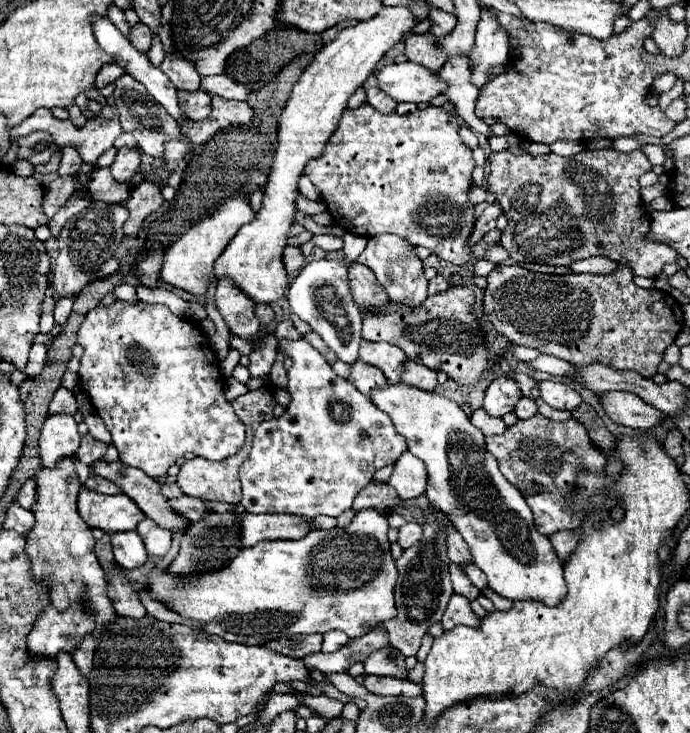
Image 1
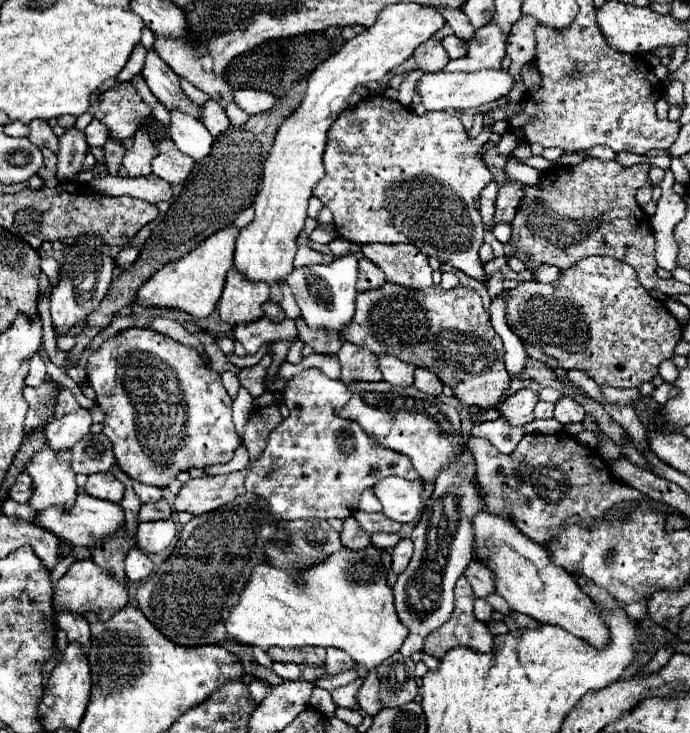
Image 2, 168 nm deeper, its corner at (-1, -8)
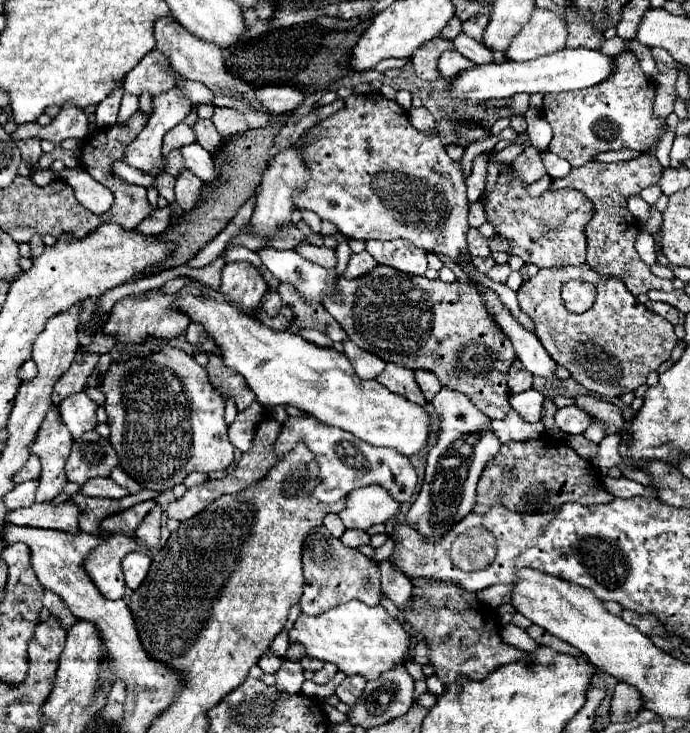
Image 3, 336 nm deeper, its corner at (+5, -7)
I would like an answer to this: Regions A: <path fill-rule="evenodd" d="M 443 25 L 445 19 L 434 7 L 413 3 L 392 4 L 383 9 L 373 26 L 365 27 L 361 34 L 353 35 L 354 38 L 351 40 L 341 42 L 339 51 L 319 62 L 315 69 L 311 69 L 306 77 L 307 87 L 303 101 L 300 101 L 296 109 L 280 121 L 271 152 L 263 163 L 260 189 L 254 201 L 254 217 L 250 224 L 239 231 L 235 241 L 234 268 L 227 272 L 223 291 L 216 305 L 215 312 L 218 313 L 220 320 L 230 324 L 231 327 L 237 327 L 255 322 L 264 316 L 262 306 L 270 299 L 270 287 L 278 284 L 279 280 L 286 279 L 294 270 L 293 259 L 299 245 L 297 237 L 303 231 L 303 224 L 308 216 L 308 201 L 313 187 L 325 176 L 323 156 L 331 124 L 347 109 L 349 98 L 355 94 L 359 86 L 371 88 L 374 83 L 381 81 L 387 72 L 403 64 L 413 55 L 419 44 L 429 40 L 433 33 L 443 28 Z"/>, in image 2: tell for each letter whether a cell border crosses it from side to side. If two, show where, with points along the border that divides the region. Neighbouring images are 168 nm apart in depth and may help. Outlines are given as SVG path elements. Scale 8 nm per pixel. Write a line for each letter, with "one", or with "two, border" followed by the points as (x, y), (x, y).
A: two, border (234, 268), (252, 282), (264, 282), (269, 287)

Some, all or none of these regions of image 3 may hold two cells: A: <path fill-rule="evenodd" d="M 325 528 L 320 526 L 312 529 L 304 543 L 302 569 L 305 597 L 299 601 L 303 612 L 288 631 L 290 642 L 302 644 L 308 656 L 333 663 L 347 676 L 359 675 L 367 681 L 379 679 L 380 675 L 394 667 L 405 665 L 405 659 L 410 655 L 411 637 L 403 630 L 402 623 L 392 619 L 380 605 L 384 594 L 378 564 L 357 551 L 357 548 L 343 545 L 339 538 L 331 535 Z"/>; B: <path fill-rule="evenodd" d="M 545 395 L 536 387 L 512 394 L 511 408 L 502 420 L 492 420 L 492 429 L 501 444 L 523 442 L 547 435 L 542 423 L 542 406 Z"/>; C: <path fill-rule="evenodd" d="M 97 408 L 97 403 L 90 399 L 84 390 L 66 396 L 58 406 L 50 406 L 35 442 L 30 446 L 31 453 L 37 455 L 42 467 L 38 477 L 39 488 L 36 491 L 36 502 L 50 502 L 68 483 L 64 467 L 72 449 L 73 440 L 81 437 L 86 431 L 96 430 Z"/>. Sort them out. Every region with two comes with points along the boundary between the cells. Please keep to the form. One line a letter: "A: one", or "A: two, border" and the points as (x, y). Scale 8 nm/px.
A: two, border (379, 605), (368, 606), (361, 600), (352, 599), (320, 614), (310, 615), (301, 612)
B: two, border (512, 407), (524, 420), (528, 422), (541, 422)
C: two, border (58, 406), (60, 420), (74, 438)

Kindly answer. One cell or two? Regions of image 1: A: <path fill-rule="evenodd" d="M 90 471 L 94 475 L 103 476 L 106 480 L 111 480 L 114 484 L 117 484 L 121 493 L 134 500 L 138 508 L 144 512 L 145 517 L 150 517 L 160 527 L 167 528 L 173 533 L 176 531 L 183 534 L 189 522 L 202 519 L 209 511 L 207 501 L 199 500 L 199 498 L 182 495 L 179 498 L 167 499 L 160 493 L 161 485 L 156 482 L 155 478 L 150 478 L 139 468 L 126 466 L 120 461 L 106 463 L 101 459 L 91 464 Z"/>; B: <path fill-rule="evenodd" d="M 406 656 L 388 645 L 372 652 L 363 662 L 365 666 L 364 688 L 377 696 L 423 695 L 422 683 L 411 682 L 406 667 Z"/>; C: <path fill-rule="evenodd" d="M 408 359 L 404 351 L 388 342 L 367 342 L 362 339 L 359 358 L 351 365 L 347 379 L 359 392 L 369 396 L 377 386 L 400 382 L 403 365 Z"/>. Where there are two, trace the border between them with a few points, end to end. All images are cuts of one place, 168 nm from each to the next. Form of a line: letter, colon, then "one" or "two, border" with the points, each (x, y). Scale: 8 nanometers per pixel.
A: two, border (168, 499), (168, 505), (189, 521)
B: two, border (366, 675), (388, 675), (408, 679)
C: two, border (359, 356), (362, 360), (377, 367), (388, 381)

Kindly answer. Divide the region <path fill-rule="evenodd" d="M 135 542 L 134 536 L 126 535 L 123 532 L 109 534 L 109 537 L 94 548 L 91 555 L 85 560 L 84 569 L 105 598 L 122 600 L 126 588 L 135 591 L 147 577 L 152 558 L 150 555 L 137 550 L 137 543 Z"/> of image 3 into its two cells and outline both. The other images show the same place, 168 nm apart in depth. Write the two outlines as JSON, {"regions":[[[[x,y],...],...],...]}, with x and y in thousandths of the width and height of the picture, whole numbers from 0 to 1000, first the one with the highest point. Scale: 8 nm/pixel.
{"regions":[[[[158,729],[123,764],[122,776],[152,816],[177,819],[183,806],[178,761],[199,750],[194,731]]],[[[196,750],[178,761],[177,776],[183,802],[200,804],[207,797],[207,791],[213,787],[213,782],[219,774],[220,761],[217,757]]]]}

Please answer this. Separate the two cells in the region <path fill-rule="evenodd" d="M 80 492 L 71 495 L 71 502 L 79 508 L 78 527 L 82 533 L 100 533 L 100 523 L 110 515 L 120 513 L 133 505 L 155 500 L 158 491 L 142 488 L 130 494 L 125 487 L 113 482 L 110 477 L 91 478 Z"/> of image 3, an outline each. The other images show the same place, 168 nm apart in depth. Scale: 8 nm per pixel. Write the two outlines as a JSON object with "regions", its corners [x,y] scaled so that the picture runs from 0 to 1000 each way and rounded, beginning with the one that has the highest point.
{"regions":[[[[159,651],[128,653],[116,666],[116,673],[129,678],[174,681],[188,674],[184,666],[164,658]]],[[[206,666],[199,673],[174,678],[174,681],[129,678],[120,673],[103,675],[103,685],[114,693],[113,719],[119,727],[145,727],[145,714],[159,703],[174,700],[193,689],[225,682],[229,670]]]]}

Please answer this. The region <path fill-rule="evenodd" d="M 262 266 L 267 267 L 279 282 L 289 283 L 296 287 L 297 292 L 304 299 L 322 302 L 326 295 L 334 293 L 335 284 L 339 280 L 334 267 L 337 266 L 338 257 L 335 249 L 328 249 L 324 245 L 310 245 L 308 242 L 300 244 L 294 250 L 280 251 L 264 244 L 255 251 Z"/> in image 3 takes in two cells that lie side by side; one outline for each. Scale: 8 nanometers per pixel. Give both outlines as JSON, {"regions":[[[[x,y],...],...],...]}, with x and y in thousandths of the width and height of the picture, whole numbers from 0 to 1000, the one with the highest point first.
{"regions":[[[[443,330],[430,336],[426,342],[430,342],[433,348],[438,348],[448,357],[457,359],[457,362],[470,364],[471,367],[484,367],[490,359],[486,340],[475,340],[470,334],[461,337]]],[[[383,333],[370,345],[372,345],[380,363],[387,364],[404,385],[419,386],[419,389],[429,392],[430,398],[441,408],[467,412],[472,402],[483,401],[484,394],[487,394],[486,387],[488,387],[491,377],[487,375],[486,367],[471,367],[470,364],[459,363],[457,359],[441,353],[430,342],[406,342],[404,340]]]]}

